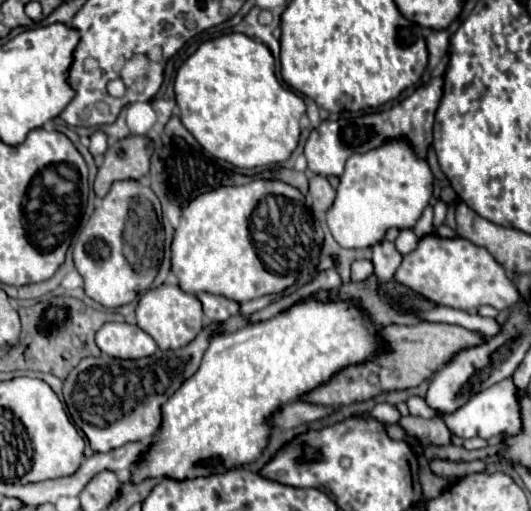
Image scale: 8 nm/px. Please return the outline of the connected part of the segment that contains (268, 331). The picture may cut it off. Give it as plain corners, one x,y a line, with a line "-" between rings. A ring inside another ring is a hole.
336,300
332,304
304,302
294,304
290,310
276,314
270,320
262,320
250,326
242,326
236,332
216,336
198,368
198,372
188,378
164,404
164,424
160,426
154,444
144,454
142,462
134,472
134,480
144,478
192,478
206,476
208,472
224,472
228,468
252,462
258,458
260,450
266,446
270,436
270,426
266,418
286,402
294,402
300,394
324,384
340,368
348,364
362,364
370,360
382,342
376,338
376,328
358,312
356,306

